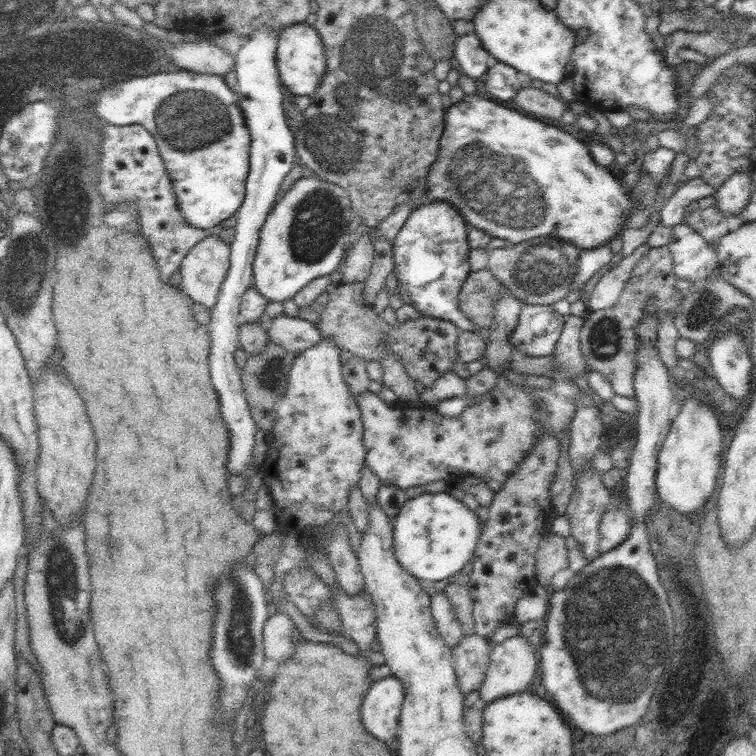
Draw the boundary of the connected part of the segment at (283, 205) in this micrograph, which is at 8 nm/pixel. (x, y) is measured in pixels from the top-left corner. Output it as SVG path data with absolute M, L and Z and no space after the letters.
M307 172L284 193L282 199L277 199L260 230L257 255L253 260L253 284L258 292L267 301L284 302L296 296L315 278L330 275L336 268L342 267L349 244L348 224L355 217L350 197L342 187Z

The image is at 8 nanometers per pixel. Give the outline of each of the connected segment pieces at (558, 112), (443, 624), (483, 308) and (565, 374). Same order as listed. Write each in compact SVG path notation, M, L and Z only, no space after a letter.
M521 87L514 97L514 104L530 114L538 116L550 116L552 119L560 120L566 110L563 100L554 94L540 88Z
M443 591L432 594L430 598L432 618L441 637L446 641L446 646L453 650L460 644L460 639L464 635L463 626L458 621L457 614Z
M488 268L470 271L459 292L460 310L483 330L493 321L494 303L501 295L501 282Z
M575 315L565 316L564 330L553 352L560 369L550 375L555 383L548 390L514 385L500 375L494 389L480 403L469 401L459 416L452 418L439 414L437 407L394 408L371 391L358 394L356 402L367 450L365 463L376 473L381 484L392 483L405 491L428 482L454 480L470 474L484 480L492 492L498 492L540 433L550 431L559 440L564 437L565 430L570 430L576 412L575 402L582 392L573 378L589 370L580 344L584 321L585 318Z

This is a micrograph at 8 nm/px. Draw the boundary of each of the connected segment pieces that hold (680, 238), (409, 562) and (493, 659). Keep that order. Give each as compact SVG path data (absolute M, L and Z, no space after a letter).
M682 222L673 227L668 246L677 278L700 282L714 274L717 267L716 249L690 225Z
M422 492L407 499L395 516L392 523L395 555L402 568L418 580L449 579L475 555L481 528L478 515L450 493Z
M521 634L507 638L501 644L494 643L490 652L490 663L487 668L486 678L480 687L481 699L487 704L496 698L522 692L534 680L538 668L538 658L534 648L527 638Z

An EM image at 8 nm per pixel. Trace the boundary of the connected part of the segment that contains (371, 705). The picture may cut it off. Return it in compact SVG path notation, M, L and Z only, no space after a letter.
M394 675L373 681L372 688L368 690L364 704L362 704L362 722L364 728L376 736L378 740L386 742L388 738L394 740L399 731L399 714L401 713L402 703L405 697L404 685L399 678Z

